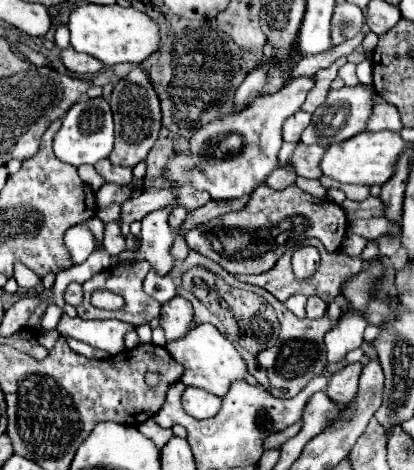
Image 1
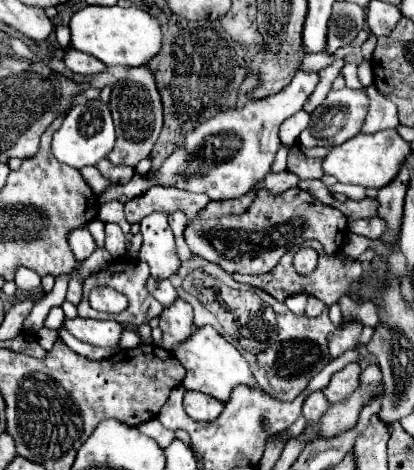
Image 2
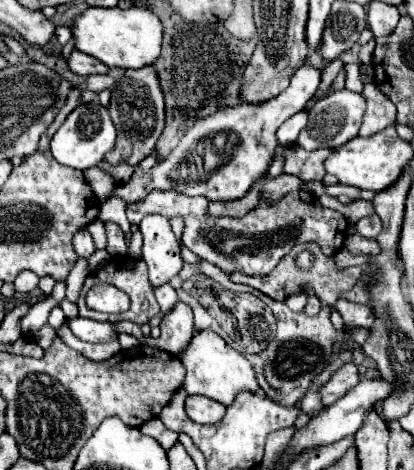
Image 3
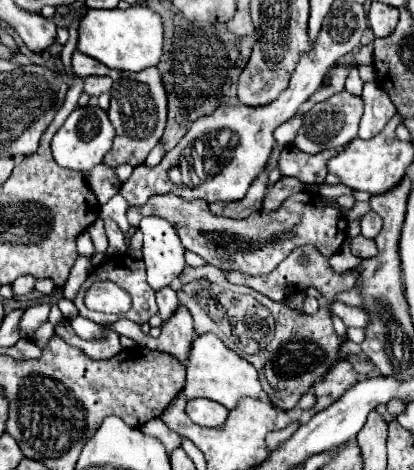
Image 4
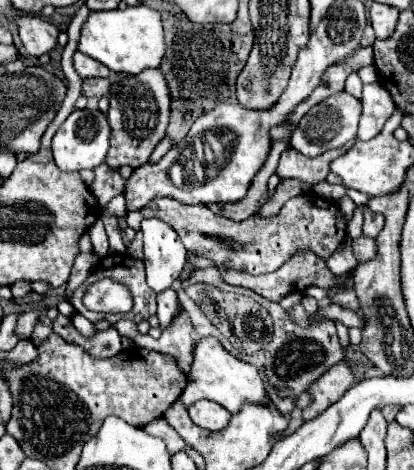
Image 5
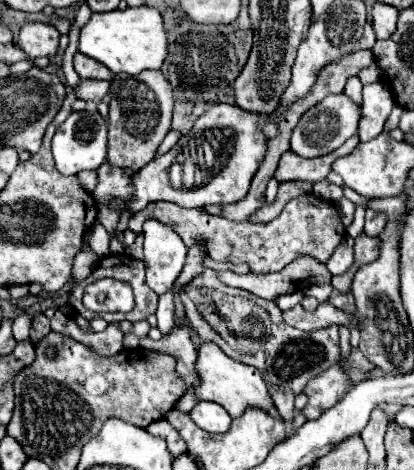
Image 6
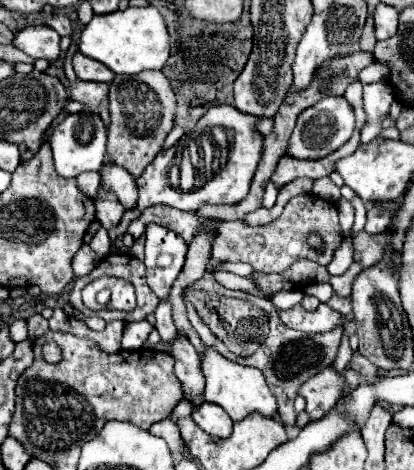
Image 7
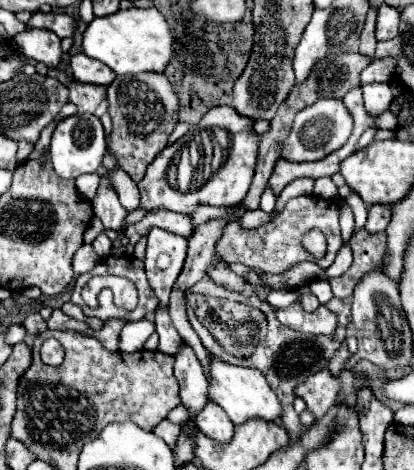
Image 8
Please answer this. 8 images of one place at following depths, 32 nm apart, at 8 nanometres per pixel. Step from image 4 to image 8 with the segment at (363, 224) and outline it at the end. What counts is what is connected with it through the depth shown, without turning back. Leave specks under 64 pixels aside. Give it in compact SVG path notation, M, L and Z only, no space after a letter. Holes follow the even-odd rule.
M376 204L368 208L368 222L366 222L366 230L368 232L384 232L386 226L390 224L390 216L392 216L392 208L384 206L384 204Z

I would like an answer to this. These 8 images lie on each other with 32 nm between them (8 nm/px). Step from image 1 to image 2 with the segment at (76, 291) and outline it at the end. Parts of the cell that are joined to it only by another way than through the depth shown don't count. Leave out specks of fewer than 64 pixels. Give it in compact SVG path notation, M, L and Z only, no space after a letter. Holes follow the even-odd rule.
M72 278L70 284L68 284L68 292L66 292L66 300L72 302L72 304L78 304L82 298L82 282Z

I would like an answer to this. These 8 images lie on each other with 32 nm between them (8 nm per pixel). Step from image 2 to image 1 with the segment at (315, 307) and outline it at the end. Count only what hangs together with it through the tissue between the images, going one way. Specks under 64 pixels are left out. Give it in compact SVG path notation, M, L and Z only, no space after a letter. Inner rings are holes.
M310 296L308 306L306 306L306 316L308 318L320 318L324 314L326 314L326 302L320 300L318 296Z

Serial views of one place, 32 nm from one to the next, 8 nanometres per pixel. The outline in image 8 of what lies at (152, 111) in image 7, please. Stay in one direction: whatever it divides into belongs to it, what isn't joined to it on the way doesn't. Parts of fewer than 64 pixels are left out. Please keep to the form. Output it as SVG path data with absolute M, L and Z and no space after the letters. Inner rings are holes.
M140 72L140 76L116 76L108 86L108 104L112 116L108 150L118 160L118 166L138 182L144 176L146 166L166 148L166 140L176 126L178 98L164 74Z

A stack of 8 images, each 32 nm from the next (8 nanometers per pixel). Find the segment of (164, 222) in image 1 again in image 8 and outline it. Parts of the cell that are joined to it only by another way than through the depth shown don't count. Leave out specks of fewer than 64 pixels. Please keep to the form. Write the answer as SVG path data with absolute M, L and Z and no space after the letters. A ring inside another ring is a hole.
M150 228L146 246L146 276L160 304L168 304L170 290L182 270L188 240L162 228Z

